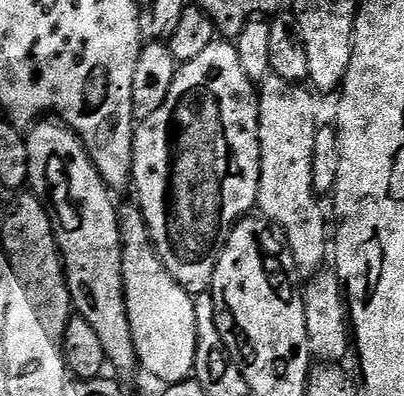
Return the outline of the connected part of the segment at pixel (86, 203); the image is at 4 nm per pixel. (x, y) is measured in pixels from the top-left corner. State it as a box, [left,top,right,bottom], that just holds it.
[25,118,139,372]

